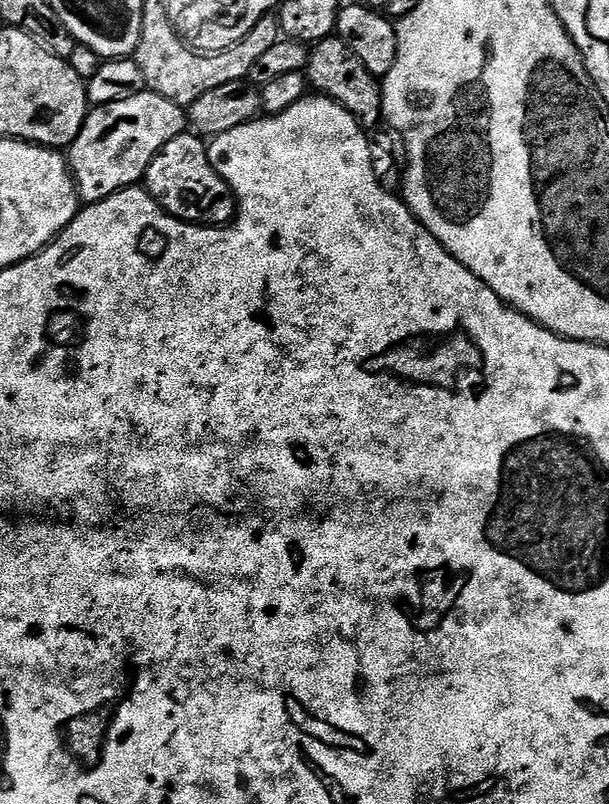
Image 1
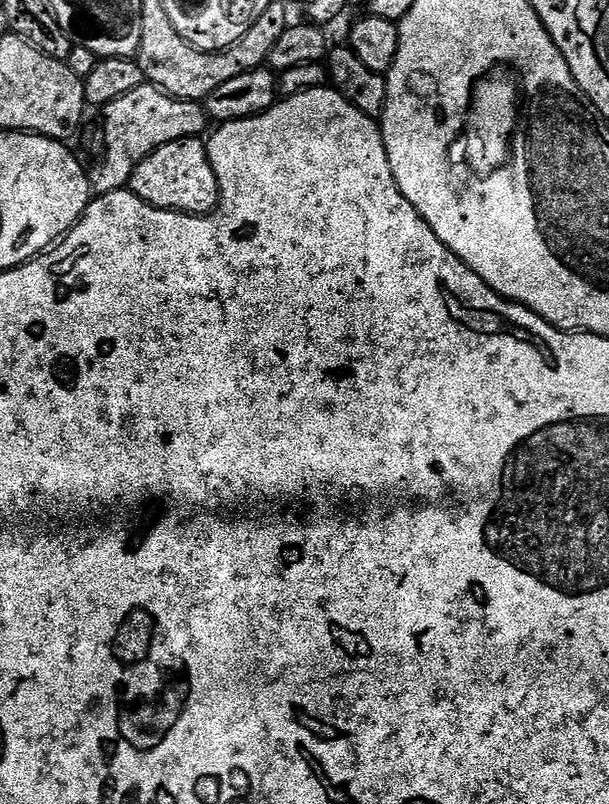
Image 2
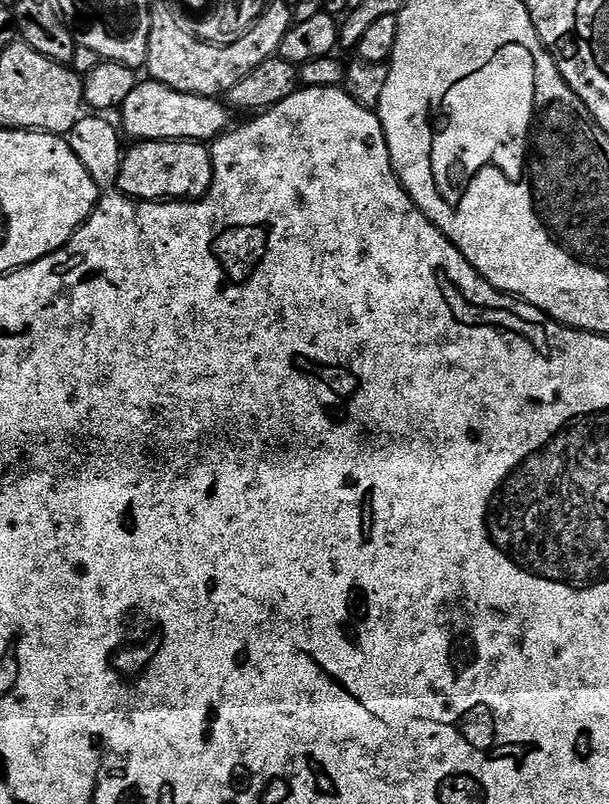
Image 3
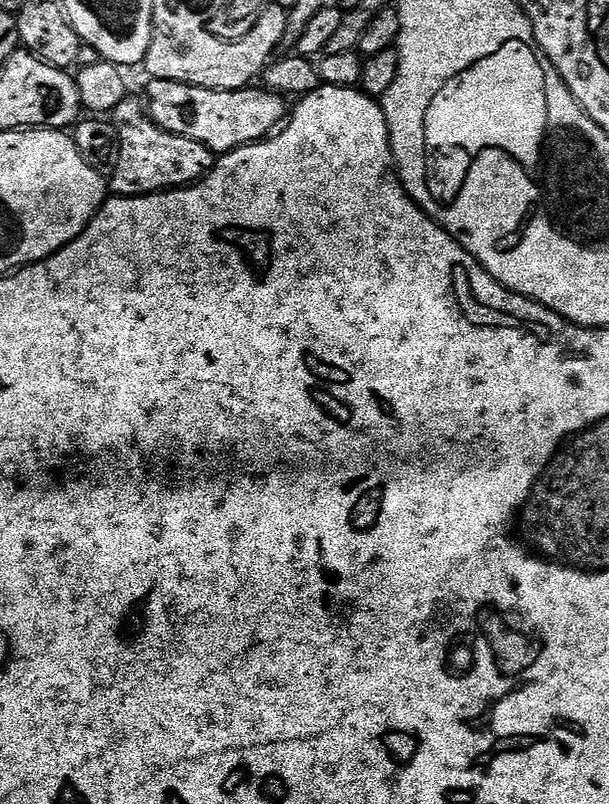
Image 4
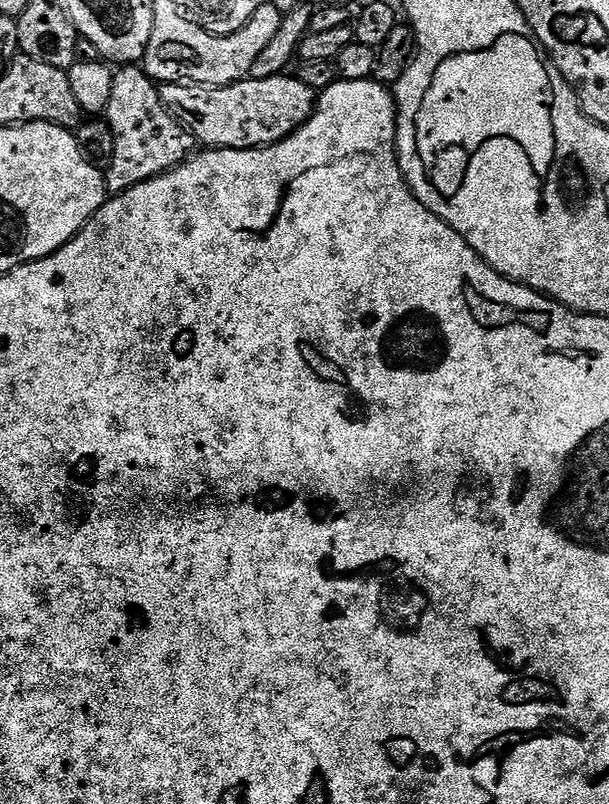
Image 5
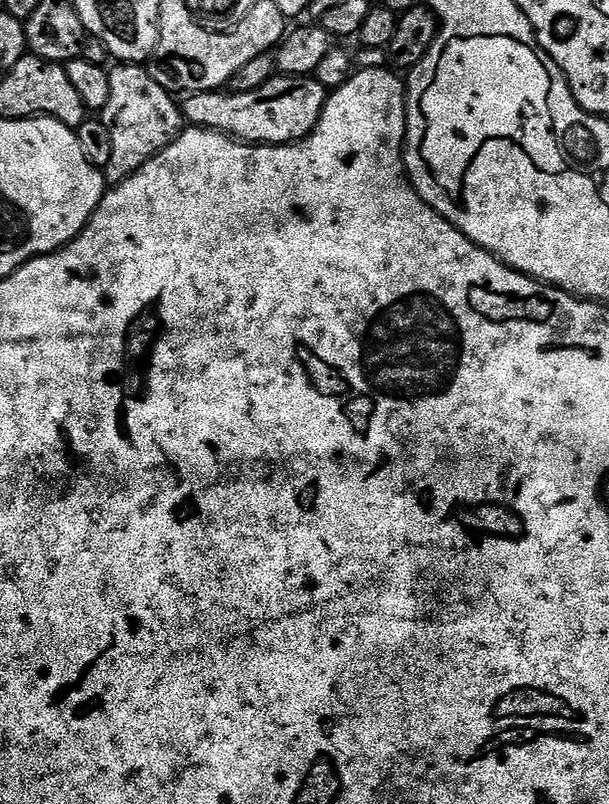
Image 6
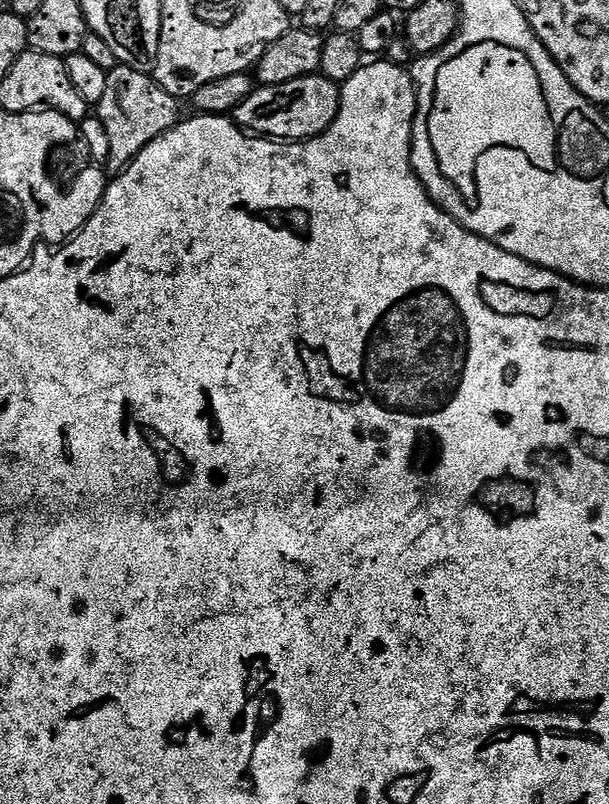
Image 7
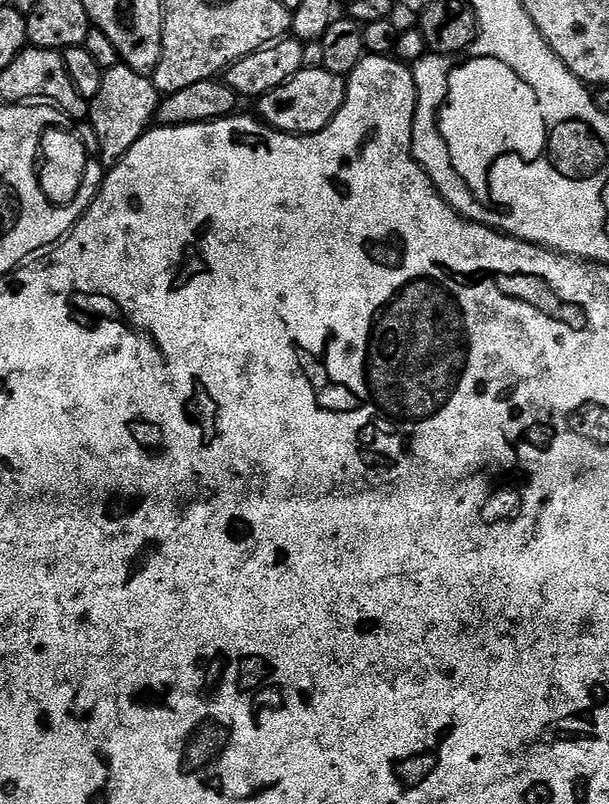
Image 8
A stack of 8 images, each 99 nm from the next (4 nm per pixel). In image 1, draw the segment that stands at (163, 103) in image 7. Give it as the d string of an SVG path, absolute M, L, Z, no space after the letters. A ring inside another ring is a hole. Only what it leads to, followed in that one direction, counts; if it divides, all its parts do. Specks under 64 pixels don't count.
M185 134L166 142L150 162L143 183L156 203L180 220L205 226L227 226L236 215L236 198L230 186L214 170L205 141L195 134Z

